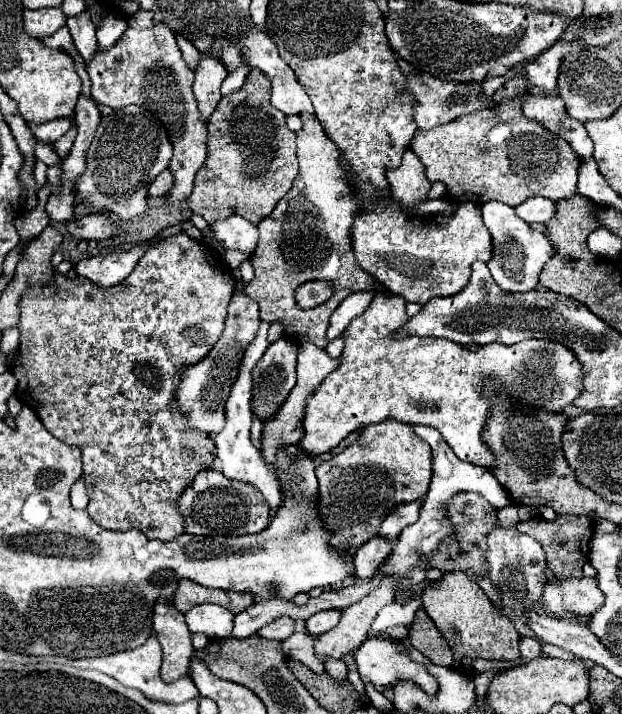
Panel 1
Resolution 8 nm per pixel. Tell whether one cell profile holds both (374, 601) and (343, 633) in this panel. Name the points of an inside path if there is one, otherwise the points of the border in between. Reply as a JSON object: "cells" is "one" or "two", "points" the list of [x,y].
{"cells":"one","points":[[355,614]]}

